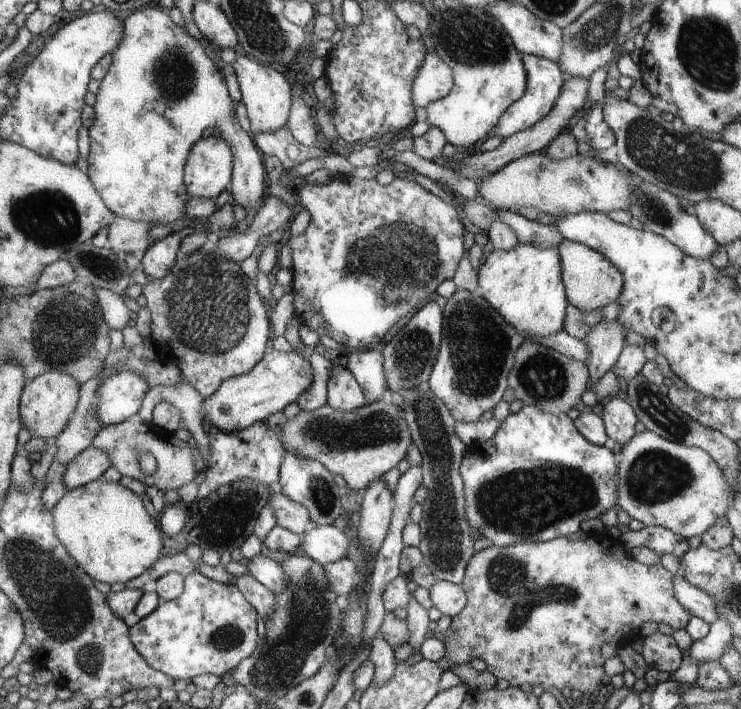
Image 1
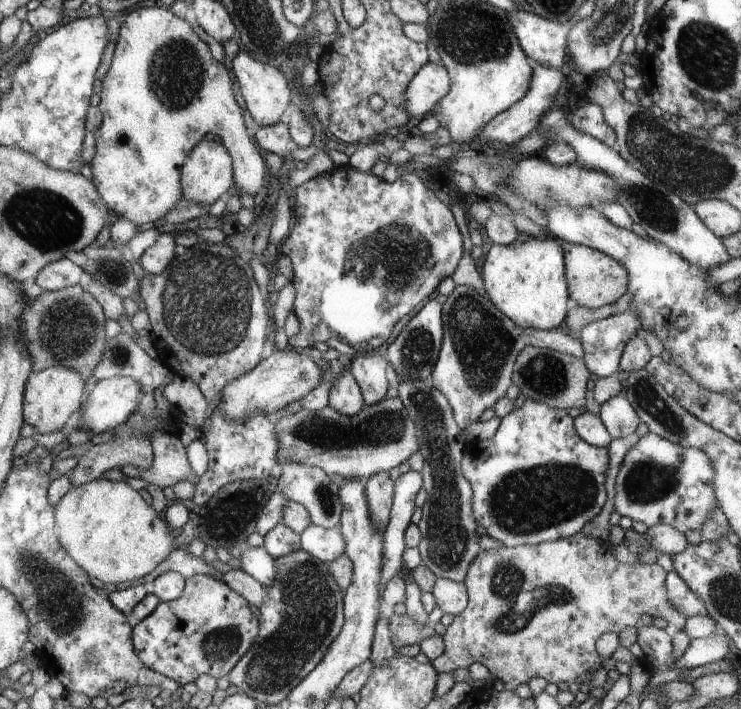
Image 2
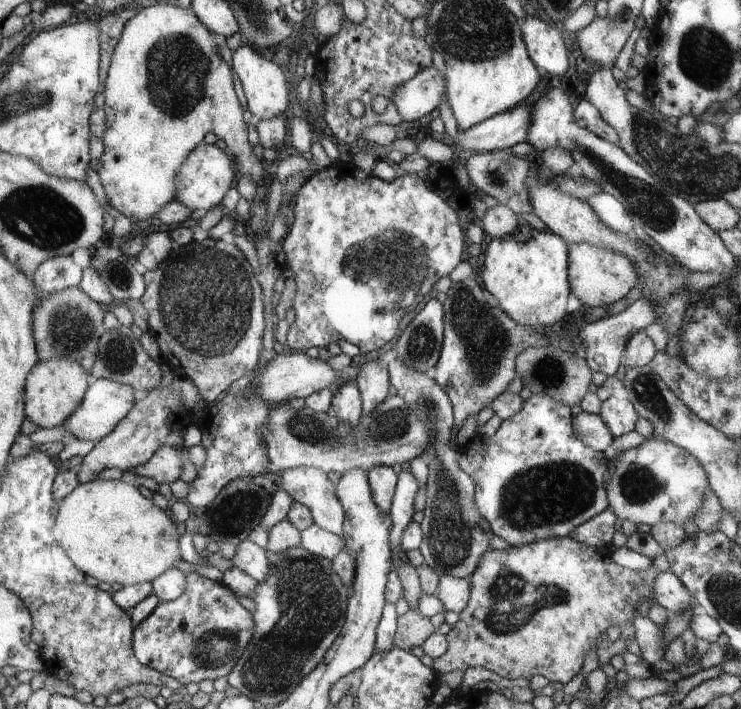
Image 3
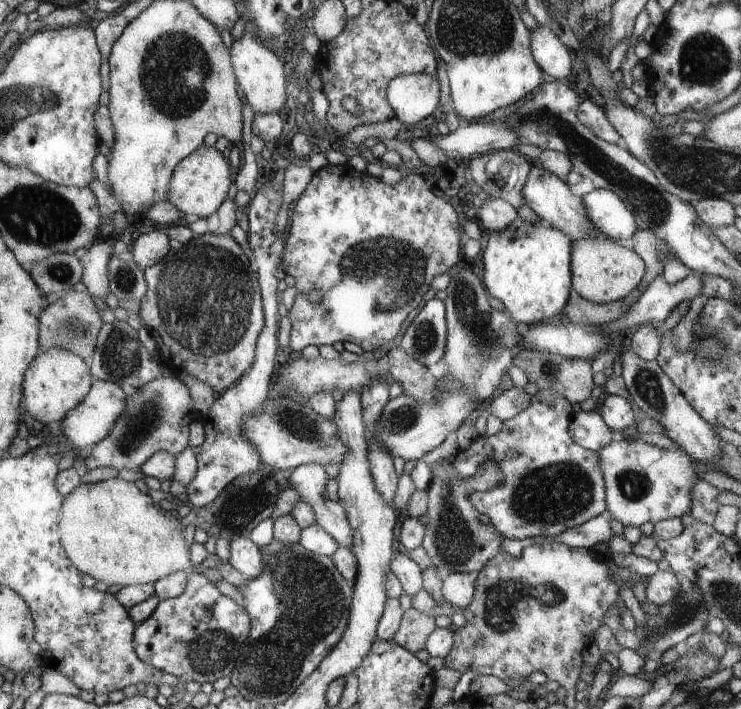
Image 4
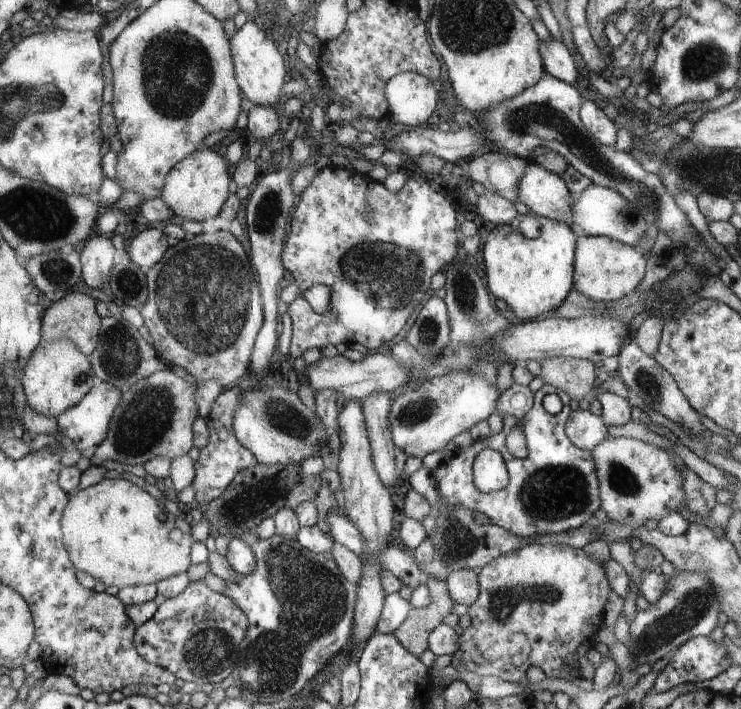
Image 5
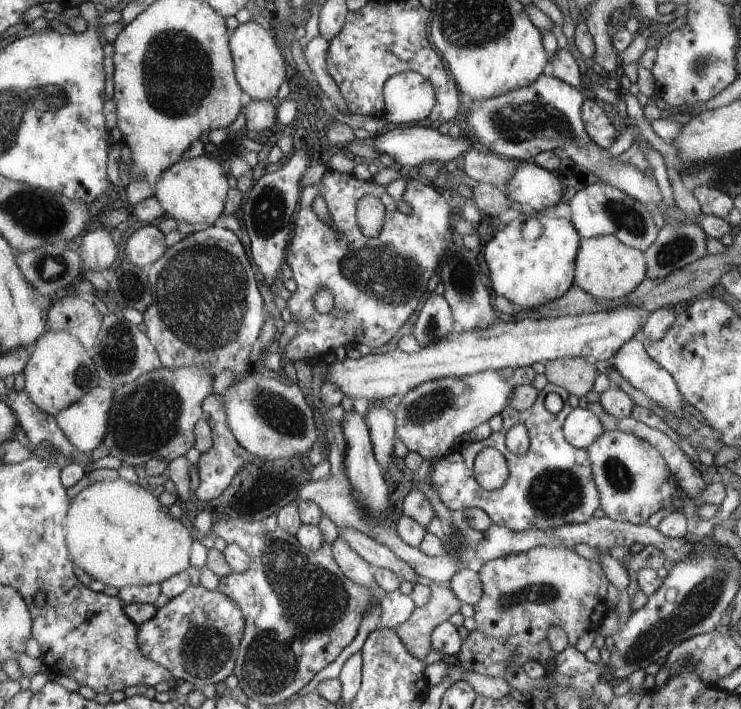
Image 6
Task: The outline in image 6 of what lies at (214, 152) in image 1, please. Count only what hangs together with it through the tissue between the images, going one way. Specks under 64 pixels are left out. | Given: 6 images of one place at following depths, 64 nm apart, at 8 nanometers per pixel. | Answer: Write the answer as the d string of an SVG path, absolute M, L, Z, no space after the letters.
M206 151L197 157L179 160L161 175L154 187L158 202L166 210L166 217L184 220L188 224L214 225L214 220L224 212L228 180L222 168L222 160Z

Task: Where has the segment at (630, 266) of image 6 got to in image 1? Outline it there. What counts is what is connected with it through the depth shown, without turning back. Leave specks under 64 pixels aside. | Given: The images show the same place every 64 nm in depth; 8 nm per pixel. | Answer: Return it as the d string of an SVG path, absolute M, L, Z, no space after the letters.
M567 239L557 248L560 250L565 294L569 297L570 305L582 311L594 311L618 301L623 290L623 277L620 270L613 266L604 254L589 248L588 245Z

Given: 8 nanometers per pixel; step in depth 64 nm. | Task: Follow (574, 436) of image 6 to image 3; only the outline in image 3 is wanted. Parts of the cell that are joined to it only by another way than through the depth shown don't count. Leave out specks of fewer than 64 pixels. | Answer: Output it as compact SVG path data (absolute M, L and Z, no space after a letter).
M580 412L572 419L573 432L590 449L607 452L614 442L613 435L599 414Z

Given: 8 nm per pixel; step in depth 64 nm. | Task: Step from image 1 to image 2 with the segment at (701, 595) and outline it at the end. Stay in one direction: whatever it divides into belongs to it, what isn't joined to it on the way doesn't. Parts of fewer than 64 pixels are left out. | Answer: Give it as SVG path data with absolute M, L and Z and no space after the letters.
M671 571L666 576L666 590L670 602L684 613L686 618L702 615L710 617L707 614L704 602L682 581L675 571Z

